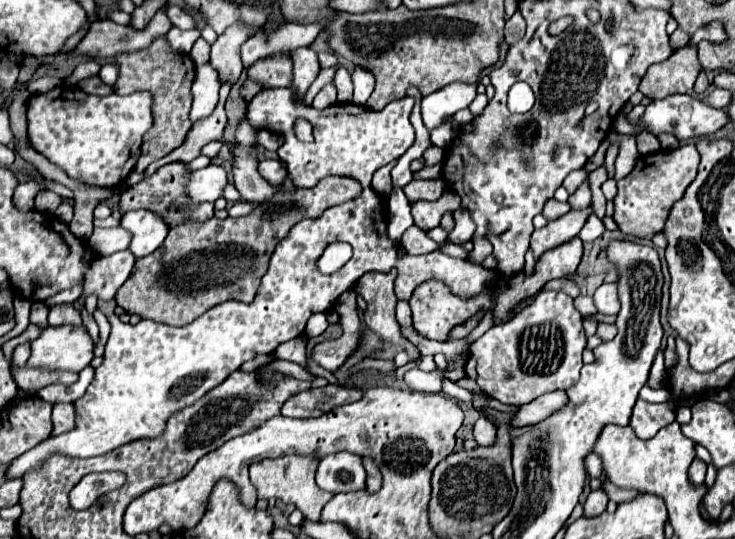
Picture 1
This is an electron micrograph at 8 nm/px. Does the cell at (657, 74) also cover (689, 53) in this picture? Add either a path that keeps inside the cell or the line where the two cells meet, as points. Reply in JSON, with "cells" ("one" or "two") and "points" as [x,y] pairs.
{"cells":"one","points":[[671,64]]}

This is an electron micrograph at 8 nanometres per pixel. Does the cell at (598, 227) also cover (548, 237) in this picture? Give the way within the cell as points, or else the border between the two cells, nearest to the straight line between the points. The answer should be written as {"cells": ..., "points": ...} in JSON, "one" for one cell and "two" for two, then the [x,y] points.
{"cells":"two","points":[[578,236],[578,233],[580,233],[582,227],[586,224],[586,219],[588,219],[590,213],[593,212]]}

